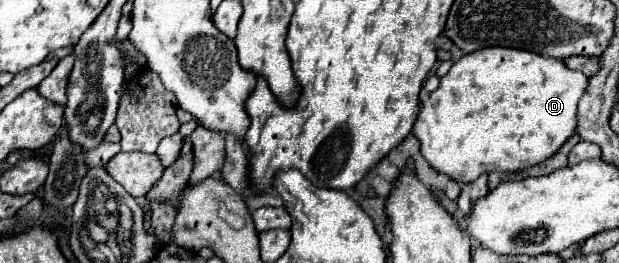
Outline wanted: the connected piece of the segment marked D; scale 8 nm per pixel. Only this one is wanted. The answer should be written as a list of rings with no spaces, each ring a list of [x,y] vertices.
[[[485,47],[473,55],[463,55],[439,87],[423,103],[413,133],[421,143],[423,159],[449,179],[467,185],[479,175],[491,171],[519,171],[551,159],[561,145],[577,133],[577,103],[587,89],[589,79],[569,71],[561,59],[541,57],[537,53],[505,47]]]

